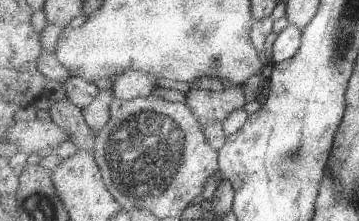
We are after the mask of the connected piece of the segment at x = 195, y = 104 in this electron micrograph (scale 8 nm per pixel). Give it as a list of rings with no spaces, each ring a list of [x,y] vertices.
[[[233,84],[221,91],[191,90],[186,94],[186,103],[193,109],[205,127],[212,123],[224,123],[231,113],[243,109],[247,103],[243,84]]]

